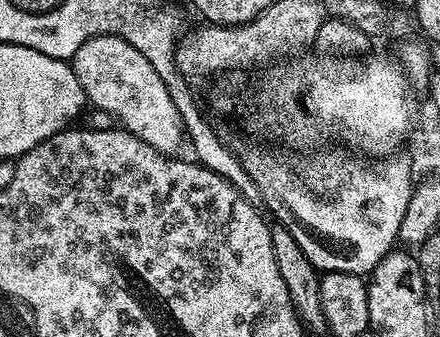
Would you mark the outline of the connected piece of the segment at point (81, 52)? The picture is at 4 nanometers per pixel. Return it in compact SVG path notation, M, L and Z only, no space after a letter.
M96 36L74 54L71 61L73 72L79 78L79 86L83 86L85 99L98 112L106 112L113 116L114 121L127 132L134 132L147 146L155 146L155 150L166 154L176 153L176 148L183 142L183 127L179 110L175 108L174 102L171 102L171 96L163 84L163 79L155 72L155 68L131 42L127 42L121 36Z

